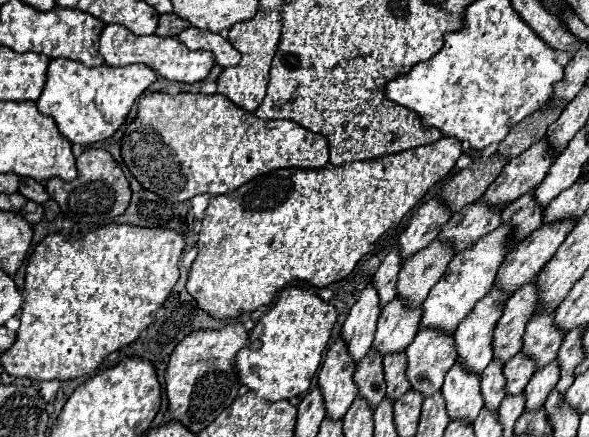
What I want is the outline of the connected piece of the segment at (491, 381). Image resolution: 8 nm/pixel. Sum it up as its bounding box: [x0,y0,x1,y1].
[482,359,506,411]

